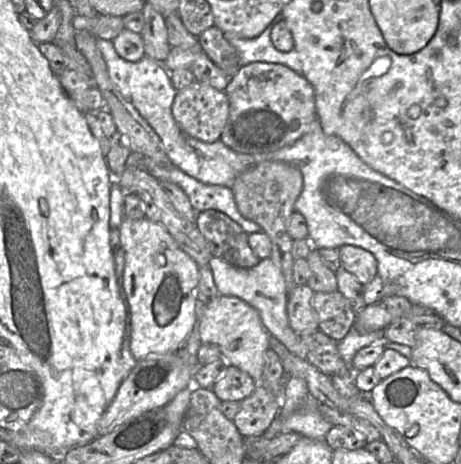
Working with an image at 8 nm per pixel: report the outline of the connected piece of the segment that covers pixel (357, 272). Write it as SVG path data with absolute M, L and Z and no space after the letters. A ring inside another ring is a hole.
M343 245L339 248L343 268L352 273L363 285L378 275L378 264L374 255L358 246Z

